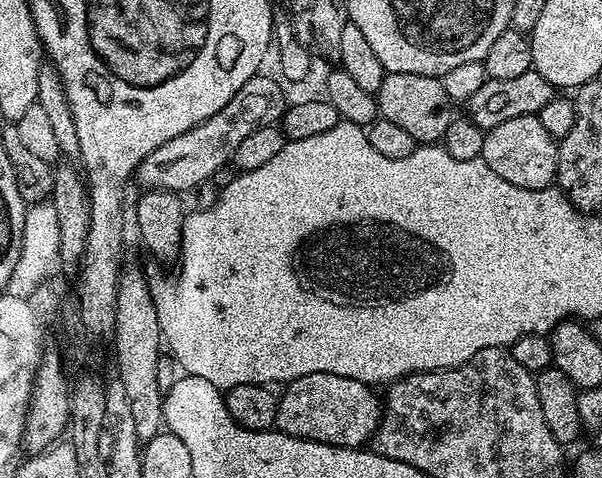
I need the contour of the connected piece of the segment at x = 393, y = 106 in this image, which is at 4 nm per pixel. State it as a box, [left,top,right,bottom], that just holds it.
[374,72,454,146]

